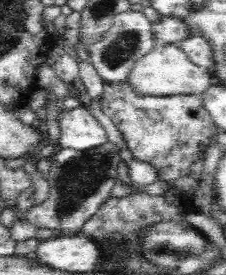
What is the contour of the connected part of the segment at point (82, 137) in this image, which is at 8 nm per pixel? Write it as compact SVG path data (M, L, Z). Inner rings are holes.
M85 105L71 110L64 109L57 122L61 131L62 147L84 151L109 141L107 131L99 125L97 117Z

